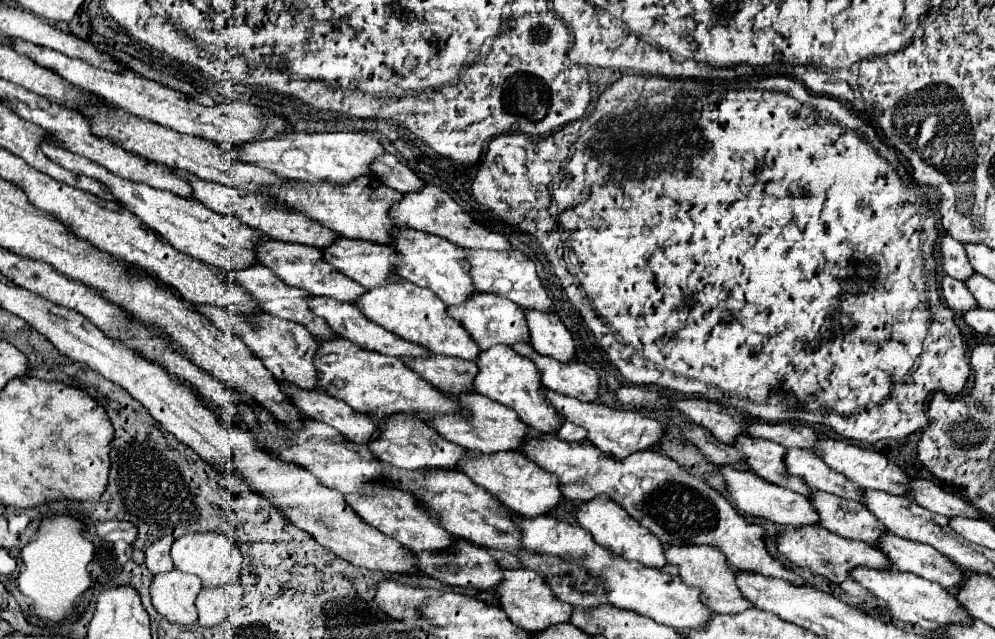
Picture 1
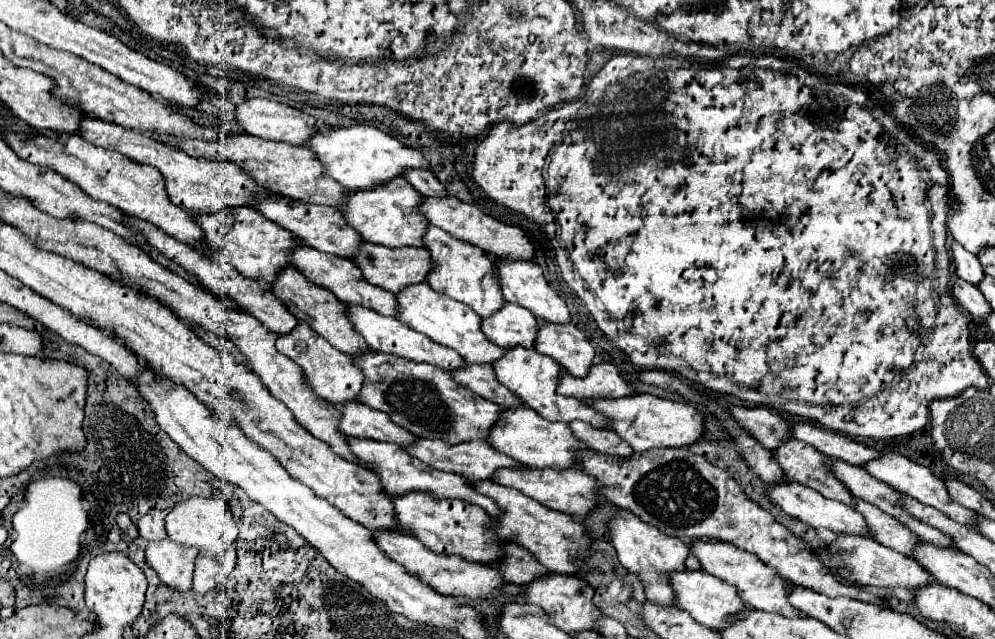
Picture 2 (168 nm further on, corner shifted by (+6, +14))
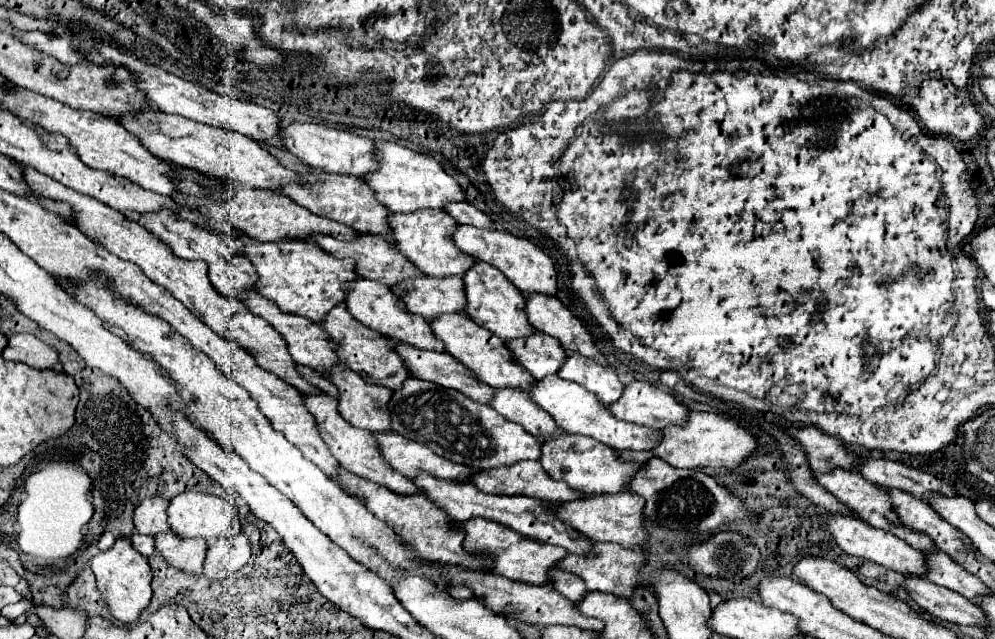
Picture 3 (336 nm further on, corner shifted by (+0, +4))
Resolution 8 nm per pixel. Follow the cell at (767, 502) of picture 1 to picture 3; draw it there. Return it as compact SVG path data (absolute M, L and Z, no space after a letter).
M830 514L828 516L828 530L834 536L836 544L846 554L852 554L852 556L876 562L876 564L880 564L880 566L884 566L888 570L896 570L896 572L906 574L906 576L920 576L922 578L928 572L928 564L926 564L926 554L924 552L910 548L904 540L896 538L892 532L878 530L878 528L870 526L868 522L864 522L864 520L858 520L858 518L852 518L852 516Z

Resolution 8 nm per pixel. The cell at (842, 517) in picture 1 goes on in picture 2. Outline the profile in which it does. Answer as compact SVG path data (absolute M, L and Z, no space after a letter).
M854 498L854 510L858 510L866 518L866 526L870 526L870 534L874 540L900 554L912 554L912 548L918 542L918 538L902 522L858 498Z

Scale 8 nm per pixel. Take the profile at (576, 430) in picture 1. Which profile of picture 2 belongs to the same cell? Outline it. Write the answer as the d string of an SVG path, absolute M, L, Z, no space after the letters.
M574 420L568 426L570 426L572 434L576 438L580 438L588 448L596 448L598 452L606 452L606 454L614 454L614 456L622 456L622 458L632 454L632 448L610 430L594 430L594 426L590 426L582 420Z

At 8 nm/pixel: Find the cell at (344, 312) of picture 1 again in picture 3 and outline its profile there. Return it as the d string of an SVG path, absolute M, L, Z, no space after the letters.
M396 344L396 350L404 358L406 368L410 370L412 376L440 384L442 388L458 390L464 396L468 396L480 404L490 404L490 400L494 396L494 388L480 382L474 376L474 372L468 370L452 354L418 350L408 344Z

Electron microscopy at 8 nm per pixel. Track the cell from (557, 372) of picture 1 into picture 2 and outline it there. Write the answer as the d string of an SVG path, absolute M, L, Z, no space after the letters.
M600 362L590 366L586 378L576 378L568 370L560 370L558 394L574 398L620 398L630 396L634 390L620 378L616 366Z

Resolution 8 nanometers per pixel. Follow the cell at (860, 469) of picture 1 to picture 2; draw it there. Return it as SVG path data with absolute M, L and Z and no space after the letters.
M886 452L886 454L882 454L882 456L878 456L878 458L870 460L870 462L866 462L864 470L866 470L870 476L878 478L880 482L886 482L886 484L892 486L894 490L898 490L898 492L902 492L902 494L908 494L908 496L916 498L916 500L922 502L922 504L936 506L936 508L942 510L946 516L954 518L956 522L962 522L964 526L974 528L972 524L974 524L974 516L976 516L976 514L974 514L972 510L968 510L968 508L964 508L964 506L952 502L952 500L948 498L948 492L946 492L944 482L942 482L940 478L936 478L936 476L930 472L930 468L924 468L924 466L920 466L920 464L916 464L916 462L912 462L912 460L904 458L904 456L900 456L900 454Z

